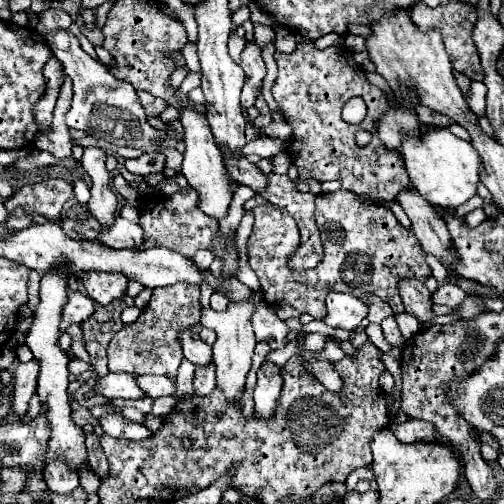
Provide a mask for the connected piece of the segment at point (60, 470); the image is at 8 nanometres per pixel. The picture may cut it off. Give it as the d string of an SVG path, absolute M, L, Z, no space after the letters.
M50 461L50 465L44 471L44 481L52 493L68 495L78 485L76 473L72 473L64 461Z

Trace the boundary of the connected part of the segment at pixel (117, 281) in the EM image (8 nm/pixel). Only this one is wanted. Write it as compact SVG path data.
M102 271L82 273L80 281L88 297L100 305L108 305L112 299L120 299L128 287L126 277L120 277L116 273L102 273Z

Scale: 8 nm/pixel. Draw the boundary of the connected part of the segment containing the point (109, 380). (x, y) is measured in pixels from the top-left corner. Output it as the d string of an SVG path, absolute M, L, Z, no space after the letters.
M108 373L106 377L98 377L96 393L102 393L108 399L122 397L122 399L138 399L146 397L146 393L138 387L136 377L128 373Z

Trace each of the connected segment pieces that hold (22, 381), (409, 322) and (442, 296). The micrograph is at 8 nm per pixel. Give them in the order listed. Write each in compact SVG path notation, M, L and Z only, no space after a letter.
M32 359L28 363L20 363L12 375L12 415L22 421L28 411L28 401L36 391L38 363Z
M408 313L396 315L396 323L398 323L398 327L400 327L404 339L410 339L412 335L416 335L416 333L420 331L420 323L418 323L412 315L408 315Z
M446 283L442 287L438 287L438 291L432 295L434 303L442 303L442 305L450 305L450 307L458 307L464 303L466 299L466 293L458 287L458 285L452 285L452 283Z

